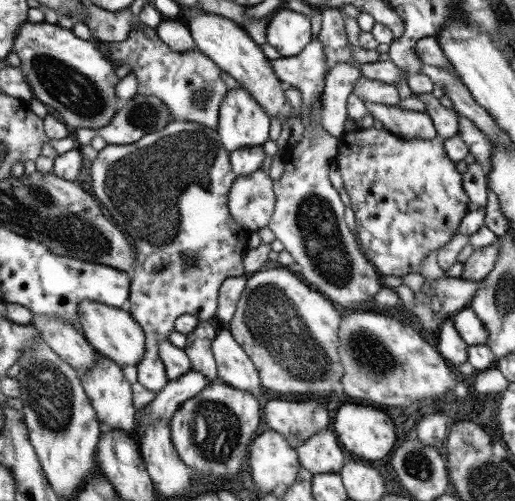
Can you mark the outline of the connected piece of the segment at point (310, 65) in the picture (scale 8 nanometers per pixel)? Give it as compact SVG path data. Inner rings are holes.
M313 36L299 54L268 60L278 80L300 93L302 107L299 116L308 121L314 121L308 118L308 112L324 88L324 78L328 71L324 59L323 47L317 36Z

